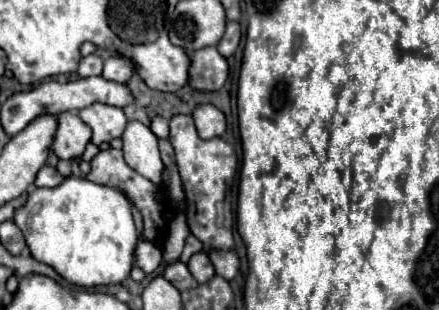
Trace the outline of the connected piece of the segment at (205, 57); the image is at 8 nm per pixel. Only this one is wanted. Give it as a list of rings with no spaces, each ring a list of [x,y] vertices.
[[[215,46],[201,48],[191,56],[191,86],[195,90],[219,90],[227,76],[229,66],[227,60],[217,52]]]

